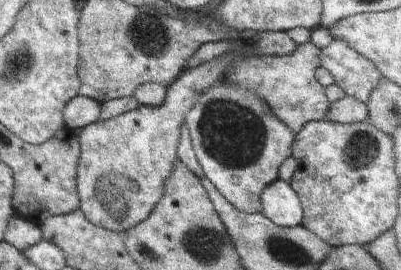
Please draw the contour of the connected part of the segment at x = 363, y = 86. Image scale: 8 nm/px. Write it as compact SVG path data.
M333 39L321 49L319 56L320 66L334 76L345 95L366 104L382 77L381 71L366 56L348 47L344 40Z

